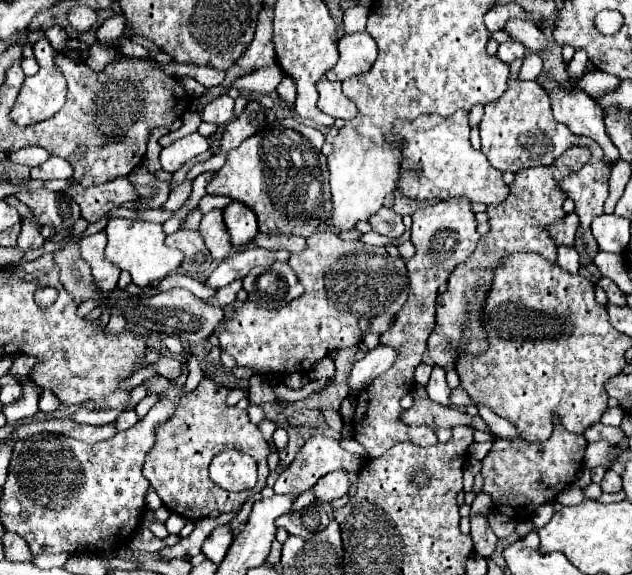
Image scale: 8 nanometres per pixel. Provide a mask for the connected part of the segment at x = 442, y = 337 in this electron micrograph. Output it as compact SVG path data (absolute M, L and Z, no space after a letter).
M572 148L550 166L538 166L532 170L520 170L510 186L508 198L496 208L488 208L490 232L482 238L468 260L458 264L448 278L448 290L436 300L436 328L428 338L428 352L436 366L454 368L462 352L480 354L486 348L484 332L480 332L480 312L484 306L484 296L488 294L488 284L492 282L492 268L512 252L538 252L546 260L557 262L557 246L546 232L546 226L562 220L566 214L562 202L564 192L558 186L568 174L577 172L588 162L586 148Z

